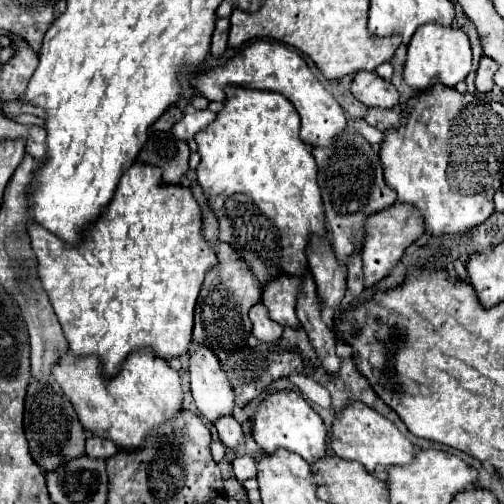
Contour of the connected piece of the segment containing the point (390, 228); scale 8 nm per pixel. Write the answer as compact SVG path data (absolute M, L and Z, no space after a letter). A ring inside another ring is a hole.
M396 201L394 205L374 213L374 215L368 215L368 219L362 227L364 227L364 233L366 233L366 241L362 245L364 285L366 287L384 279L394 269L394 265L400 261L406 247L410 247L424 233L422 213L416 207L410 207L408 203L400 203L400 201Z

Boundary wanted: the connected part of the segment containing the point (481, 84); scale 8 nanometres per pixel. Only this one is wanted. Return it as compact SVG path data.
M482 57L482 59L480 59L480 67L478 67L478 71L476 71L476 81L474 81L474 85L476 85L476 89L478 89L480 93L492 91L492 87L494 87L492 77L494 77L496 69L498 69L498 63L492 61L490 57Z

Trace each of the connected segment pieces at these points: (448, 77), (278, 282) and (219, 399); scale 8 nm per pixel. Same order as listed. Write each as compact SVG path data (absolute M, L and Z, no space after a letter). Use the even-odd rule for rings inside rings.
M426 23L418 27L418 31L414 33L414 39L410 39L408 43L404 81L416 91L424 91L434 81L440 81L448 87L456 87L456 83L470 73L470 67L472 67L472 51L470 51L468 35L462 29L444 27L438 23Z
M280 275L278 279L270 279L266 287L262 287L262 303L268 309L270 319L280 325L298 327L296 317L296 297L300 295L302 279L290 279L290 275Z
M202 343L190 345L190 391L198 411L216 421L220 415L230 415L234 409L234 391L226 373L220 369L218 357Z

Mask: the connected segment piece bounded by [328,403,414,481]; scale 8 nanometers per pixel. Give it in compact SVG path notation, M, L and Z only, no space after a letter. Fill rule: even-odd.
M350 403L350 407L344 407L336 413L336 419L328 433L328 447L346 461L362 463L368 473L376 475L382 481L388 479L386 465L406 465L414 457L412 443L394 427L394 423L382 419L382 415L364 403Z

